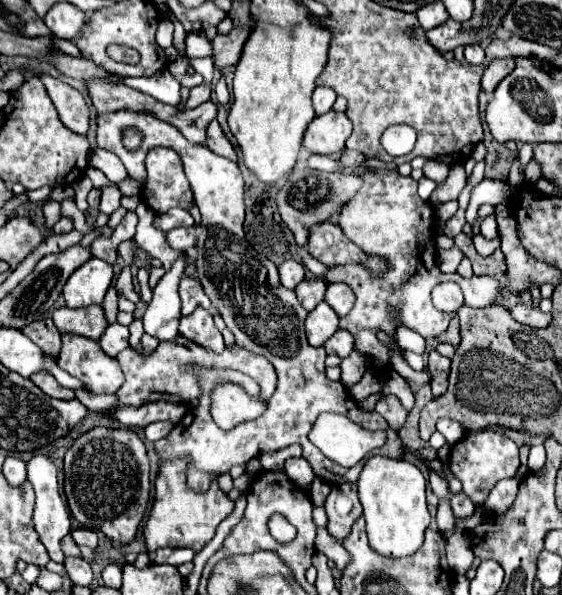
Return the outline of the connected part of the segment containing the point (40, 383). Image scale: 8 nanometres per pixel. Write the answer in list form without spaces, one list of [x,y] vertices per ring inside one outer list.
[[[41,371],[41,373],[33,373],[33,377],[29,377],[43,393],[47,393],[49,397],[55,397],[55,399],[75,399],[75,393],[71,391],[71,389],[65,389],[65,387],[61,387],[57,381],[55,381],[55,377],[51,375],[51,373],[45,373],[45,371]]]

